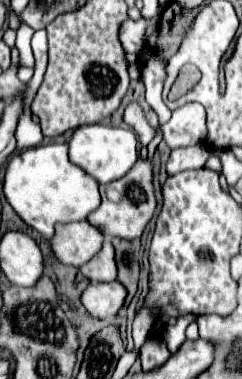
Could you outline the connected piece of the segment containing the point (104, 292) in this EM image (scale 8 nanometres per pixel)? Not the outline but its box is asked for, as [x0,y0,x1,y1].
[81,282,127,318]

